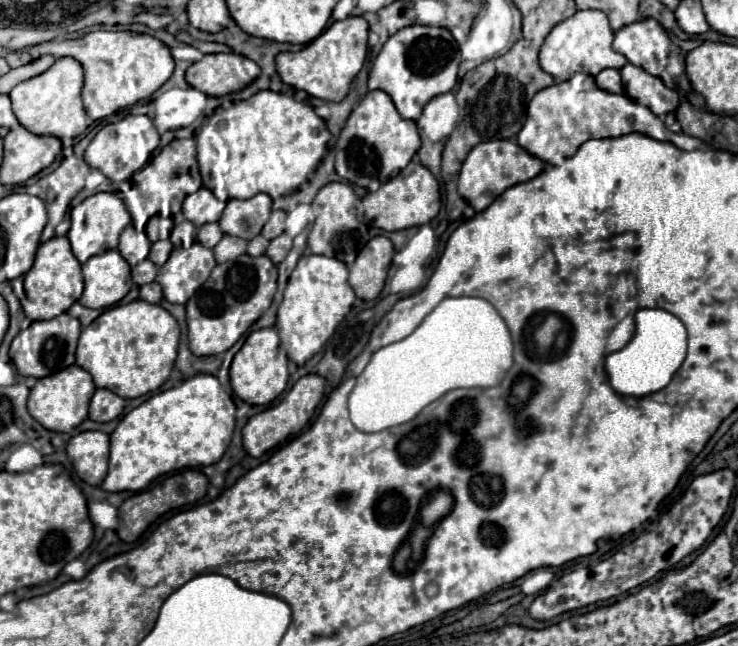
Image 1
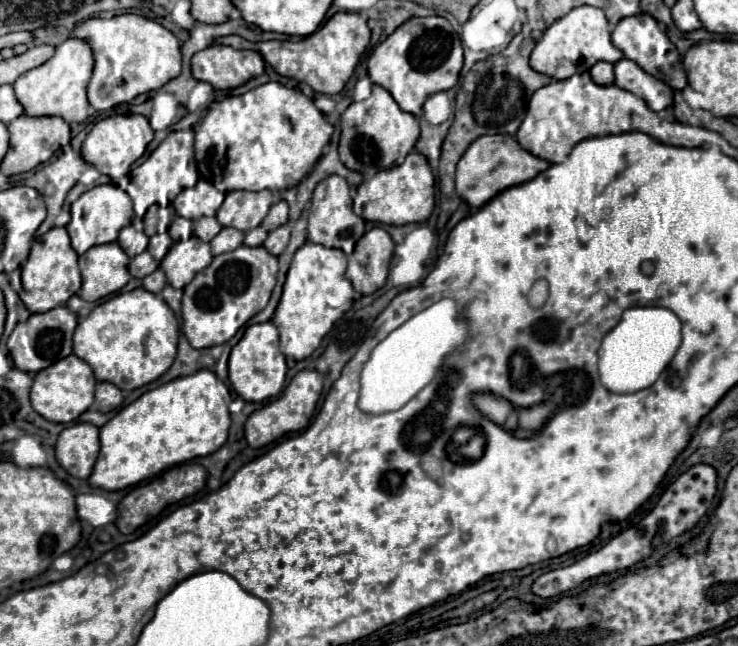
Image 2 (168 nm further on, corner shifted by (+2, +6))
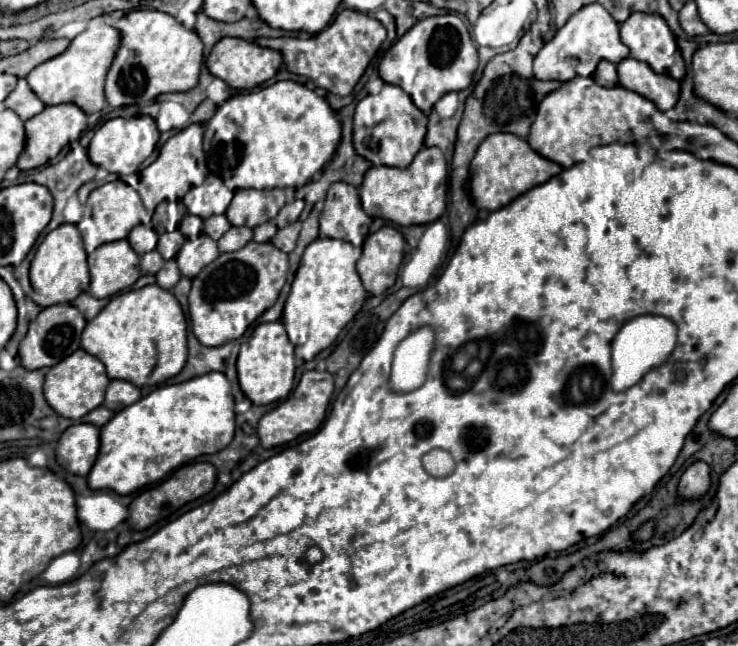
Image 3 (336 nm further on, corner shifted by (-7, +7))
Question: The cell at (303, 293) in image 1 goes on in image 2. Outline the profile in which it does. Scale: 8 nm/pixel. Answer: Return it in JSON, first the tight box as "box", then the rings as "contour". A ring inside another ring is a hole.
{"box":[273,242,353,360],"contour":[[[305,242],[291,260],[281,302],[275,310],[273,324],[281,334],[281,350],[285,356],[303,360],[311,356],[331,326],[351,308],[353,286],[345,278],[347,256],[343,250],[331,250],[313,242]]]}

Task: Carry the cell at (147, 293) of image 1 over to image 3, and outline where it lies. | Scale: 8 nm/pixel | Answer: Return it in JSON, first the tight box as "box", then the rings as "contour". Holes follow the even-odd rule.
{"box":[156,259,182,289],"contour":[[[170,259],[170,261],[166,261],[166,265],[164,265],[164,267],[160,269],[160,273],[156,275],[156,283],[158,283],[162,289],[172,289],[172,287],[180,281],[180,277],[182,277],[182,273],[180,273],[176,261]]]}

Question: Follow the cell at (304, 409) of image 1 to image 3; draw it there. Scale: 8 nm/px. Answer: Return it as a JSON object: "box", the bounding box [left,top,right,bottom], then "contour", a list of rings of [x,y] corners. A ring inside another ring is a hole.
{"box":[258,371,334,449],"contour":[[[306,371],[300,377],[300,383],[292,391],[292,395],[286,401],[282,401],[276,409],[268,411],[260,419],[260,423],[258,423],[260,445],[264,449],[272,449],[272,447],[290,443],[290,441],[298,439],[304,433],[314,433],[322,425],[322,421],[326,417],[326,409],[330,405],[333,392],[334,379],[328,371]]]}

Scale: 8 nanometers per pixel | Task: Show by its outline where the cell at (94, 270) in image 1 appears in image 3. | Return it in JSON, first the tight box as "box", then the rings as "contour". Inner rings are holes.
{"box":[88,239,140,299],"contour":[[[126,239],[114,241],[112,245],[100,245],[100,249],[88,255],[90,293],[96,299],[104,299],[128,289],[140,277],[138,263],[140,257]]]}

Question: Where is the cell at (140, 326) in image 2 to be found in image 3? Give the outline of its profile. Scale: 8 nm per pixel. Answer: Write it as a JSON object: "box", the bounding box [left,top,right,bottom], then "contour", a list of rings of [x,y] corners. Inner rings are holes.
{"box":[82,285,186,387],"contour":[[[146,285],[112,297],[110,303],[86,323],[82,347],[106,365],[110,379],[124,379],[136,387],[158,385],[178,375],[186,363],[186,327],[178,299],[158,285]]]}

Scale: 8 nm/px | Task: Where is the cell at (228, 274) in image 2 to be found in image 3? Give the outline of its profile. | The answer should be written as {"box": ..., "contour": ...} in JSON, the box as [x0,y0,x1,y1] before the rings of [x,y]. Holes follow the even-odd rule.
{"box":[188,241,288,347],"contour":[[[250,241],[240,251],[222,253],[216,261],[206,265],[192,279],[188,295],[192,331],[202,345],[218,347],[244,335],[250,323],[254,323],[266,309],[270,309],[280,289],[286,283],[288,255],[276,249],[272,243]]]}

